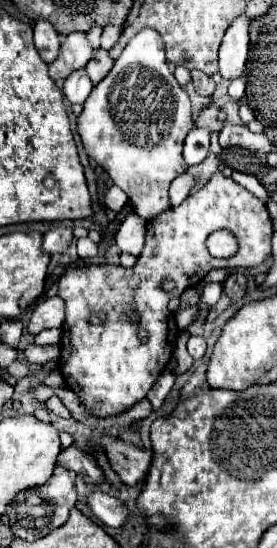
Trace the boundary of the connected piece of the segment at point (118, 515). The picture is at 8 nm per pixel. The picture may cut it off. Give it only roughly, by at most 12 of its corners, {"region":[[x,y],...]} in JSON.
{"region":[[96,489],[89,507],[109,527],[123,527],[129,509]]}

